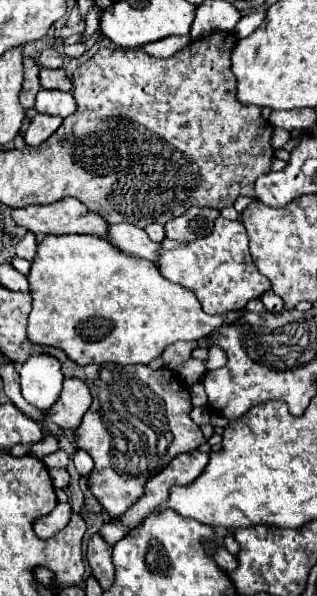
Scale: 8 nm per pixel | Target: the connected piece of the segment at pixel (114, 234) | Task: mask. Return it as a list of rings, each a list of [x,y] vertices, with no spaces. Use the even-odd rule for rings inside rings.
[[[107,224],[107,242],[125,254],[157,264],[161,242],[149,240],[145,230],[133,224]]]

